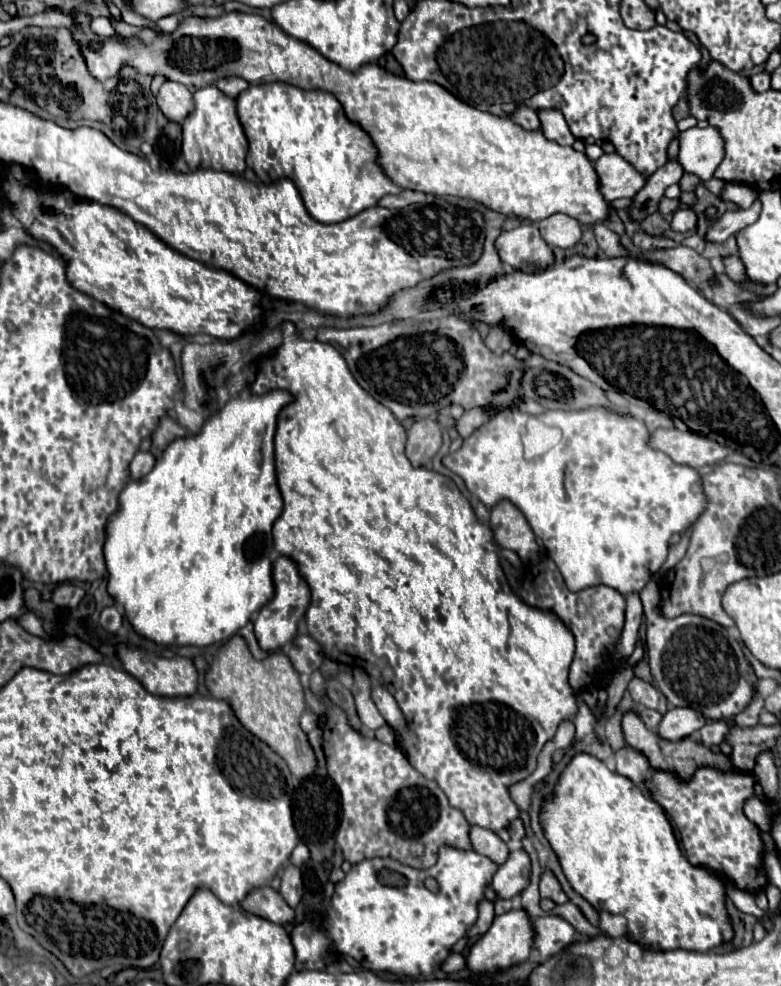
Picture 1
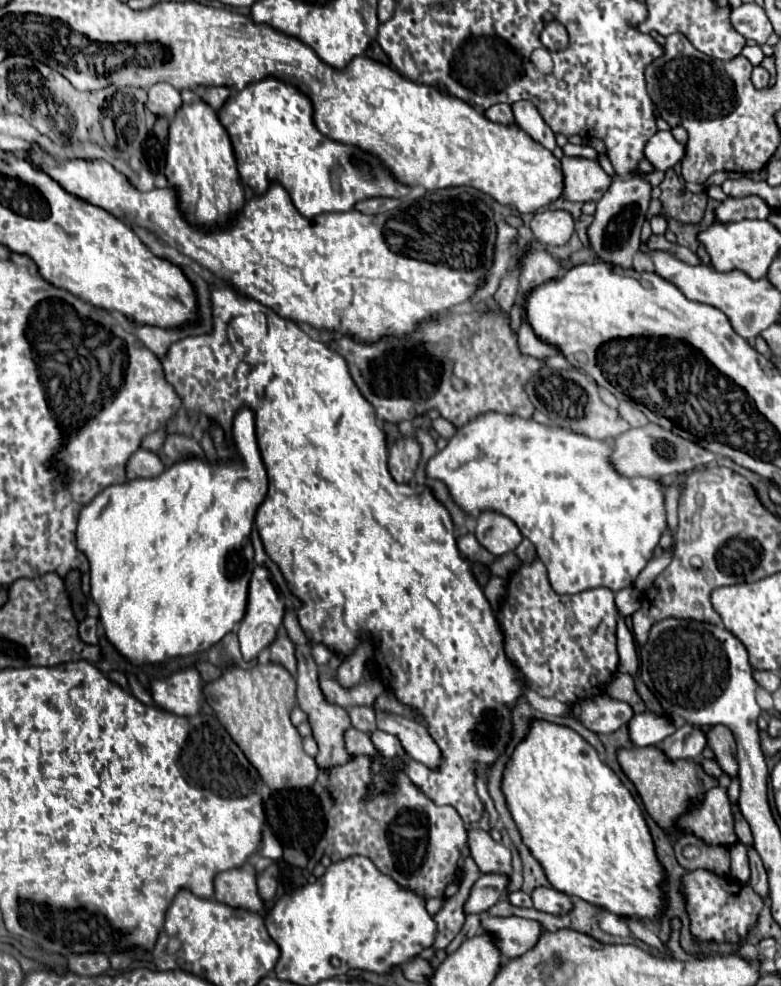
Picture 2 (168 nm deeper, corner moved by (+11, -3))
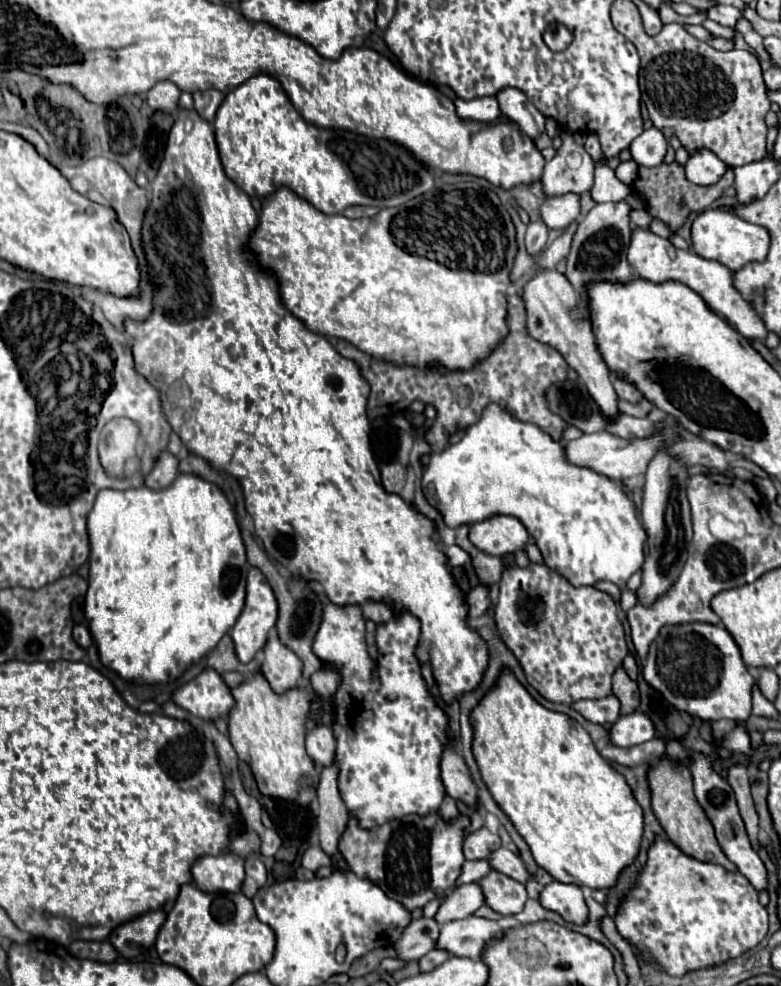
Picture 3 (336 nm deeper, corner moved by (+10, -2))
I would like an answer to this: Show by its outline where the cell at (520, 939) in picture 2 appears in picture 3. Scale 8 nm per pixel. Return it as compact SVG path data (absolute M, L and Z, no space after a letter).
M468 916L462 920L442 924L434 948L446 950L448 956L476 960L480 958L484 944L492 938L500 938L502 934L504 930L494 920Z

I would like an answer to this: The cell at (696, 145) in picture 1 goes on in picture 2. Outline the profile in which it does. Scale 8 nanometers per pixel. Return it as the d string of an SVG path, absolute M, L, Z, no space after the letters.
M657 131L645 145L645 157L659 171L673 169L685 159L685 145L679 143L671 131Z

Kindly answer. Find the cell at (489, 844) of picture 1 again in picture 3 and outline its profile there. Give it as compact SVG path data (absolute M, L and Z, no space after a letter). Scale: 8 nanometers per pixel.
M498 848L496 852L492 852L488 856L488 860L490 860L490 866L494 870L498 870L498 872L502 872L502 874L506 874L506 876L522 882L522 884L530 880L530 874L528 874L522 858L516 856L514 852L510 852L508 848Z

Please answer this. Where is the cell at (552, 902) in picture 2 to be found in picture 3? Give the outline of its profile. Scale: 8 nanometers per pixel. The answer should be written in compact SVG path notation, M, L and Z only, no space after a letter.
M556 880L550 882L540 894L540 904L558 912L566 922L578 926L588 922L588 906L584 902L582 888L576 884L562 884Z

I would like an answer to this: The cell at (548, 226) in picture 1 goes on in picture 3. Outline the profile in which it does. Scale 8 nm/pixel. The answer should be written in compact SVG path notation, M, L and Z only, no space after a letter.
M568 192L564 196L546 198L540 208L540 214L548 228L564 230L580 214L580 196Z

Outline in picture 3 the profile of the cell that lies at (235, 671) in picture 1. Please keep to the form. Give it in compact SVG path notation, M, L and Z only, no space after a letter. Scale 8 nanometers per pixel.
M256 674L254 678L234 688L232 694L236 698L236 706L228 716L230 742L238 758L252 768L260 794L290 800L300 808L310 808L320 778L304 748L308 708L314 692L308 688L294 688L286 694L274 694L266 678Z

